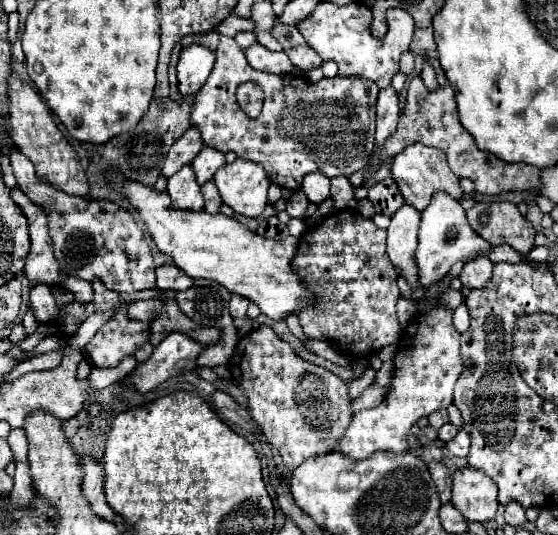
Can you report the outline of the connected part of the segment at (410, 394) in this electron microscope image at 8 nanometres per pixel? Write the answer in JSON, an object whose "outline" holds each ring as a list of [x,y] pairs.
{"outline":[[[437,304],[427,314],[419,314],[415,322],[405,328],[405,334],[397,346],[393,358],[395,374],[391,390],[381,402],[381,406],[371,410],[361,410],[353,414],[349,428],[345,430],[339,448],[353,460],[365,460],[371,454],[383,452],[407,452],[407,436],[411,426],[421,418],[429,416],[439,408],[447,408],[453,400],[453,386],[461,372],[471,366],[459,352],[461,334],[453,326],[453,310],[445,304]]]}

